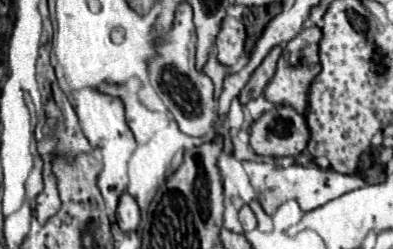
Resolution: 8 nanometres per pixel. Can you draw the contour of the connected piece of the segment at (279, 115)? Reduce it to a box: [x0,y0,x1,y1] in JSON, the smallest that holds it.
[250,107,310,155]

